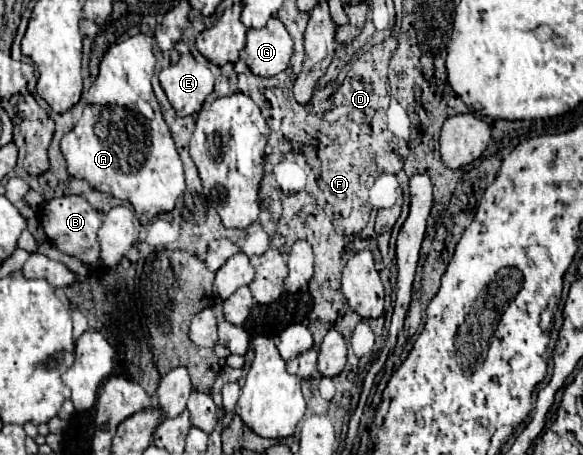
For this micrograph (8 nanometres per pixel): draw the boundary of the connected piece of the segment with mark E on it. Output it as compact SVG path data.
M182 41L176 43L175 49L180 53L180 61L176 65L170 65L170 67L166 67L166 69L160 71L160 85L162 85L162 89L164 89L168 101L174 107L174 111L176 111L178 117L196 115L200 111L204 99L212 93L214 77L212 77L212 73L210 73L210 69L206 65L198 63L192 57L192 53L190 53L190 49L186 43Z

